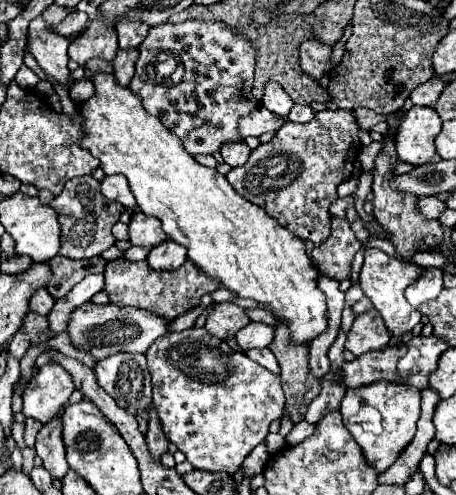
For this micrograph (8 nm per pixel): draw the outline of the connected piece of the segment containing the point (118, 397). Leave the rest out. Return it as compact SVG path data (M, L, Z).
M113 354L95 366L99 386L131 414L139 414L151 402L151 374L145 354Z

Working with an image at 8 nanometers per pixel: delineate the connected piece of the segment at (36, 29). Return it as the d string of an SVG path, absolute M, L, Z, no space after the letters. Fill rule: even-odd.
M37 16L29 24L29 34L27 34L29 52L51 78L55 78L57 82L69 88L73 80L69 80L67 46L69 46L69 38L57 34L51 28L51 24L43 20L43 16Z

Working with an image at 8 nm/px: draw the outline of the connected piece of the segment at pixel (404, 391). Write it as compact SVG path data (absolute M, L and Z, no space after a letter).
M375 382L375 384L369 384L369 386L361 386L359 390L351 390L351 392L345 392L343 400L341 400L341 406L339 406L339 412L343 414L343 422L347 424L347 418L351 414L357 414L357 410L361 406L373 406L381 412L383 416L383 432L381 436L375 436L375 434L357 434L357 432L351 432L353 438L357 440L357 444L363 448L363 454L365 458L369 460L371 466L377 468L377 472L385 472L395 460L397 456L405 450L405 446L409 444L409 440L413 440L415 436L415 424L419 420L419 390L413 388L413 386L407 386L407 384L395 384L395 382Z

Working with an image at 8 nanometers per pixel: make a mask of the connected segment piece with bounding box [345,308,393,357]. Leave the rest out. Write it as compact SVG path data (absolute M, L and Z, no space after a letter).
M373 308L355 318L353 328L347 334L347 348L357 357L369 350L381 350L391 340L391 332L383 326L379 312Z

